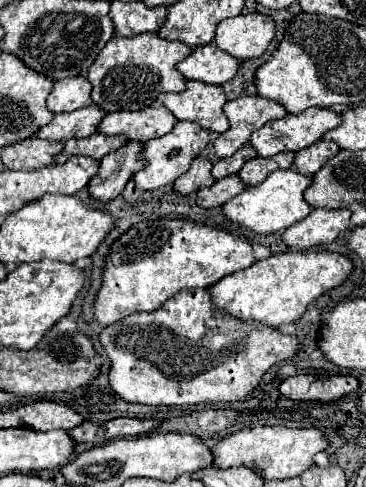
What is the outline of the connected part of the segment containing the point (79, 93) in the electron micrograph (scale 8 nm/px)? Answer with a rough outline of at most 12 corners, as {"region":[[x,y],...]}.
{"region":[[82,76],[56,80],[48,110],[90,106],[92,84]]}

